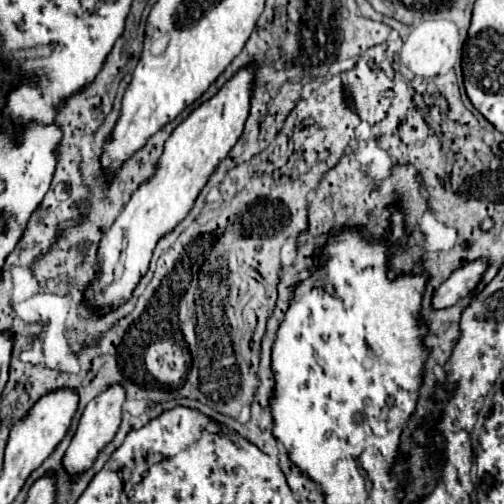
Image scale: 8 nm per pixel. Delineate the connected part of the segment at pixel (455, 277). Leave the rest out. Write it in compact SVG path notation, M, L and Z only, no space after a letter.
M476 260L476 262L470 262L458 270L454 270L450 274L450 278L446 278L440 288L434 290L432 294L432 308L448 308L448 306L454 306L460 298L464 296L470 296L472 290L476 288L480 276L484 274L486 270L486 264L482 260Z

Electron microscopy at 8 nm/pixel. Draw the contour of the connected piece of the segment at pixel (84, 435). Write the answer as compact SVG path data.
M110 386L106 392L102 392L98 398L94 398L86 408L84 414L78 422L78 430L64 454L64 470L68 472L68 476L72 480L76 480L80 474L84 474L88 468L92 468L94 460L98 458L98 454L102 452L102 448L106 444L110 444L118 432L120 420L122 420L122 404L124 404L124 388L122 386Z

